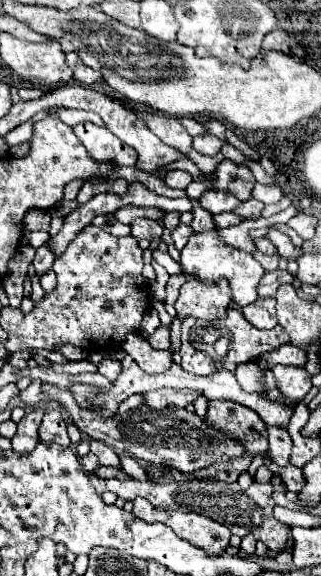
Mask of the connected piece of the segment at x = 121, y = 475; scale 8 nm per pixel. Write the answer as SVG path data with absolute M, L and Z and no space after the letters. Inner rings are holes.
M99 465L97 471L95 471L95 475L97 475L101 481L113 479L113 477L117 477L117 479L121 479L121 481L129 481L129 479L131 479L131 475L127 475L127 473L123 471L123 467L105 467L105 465Z

